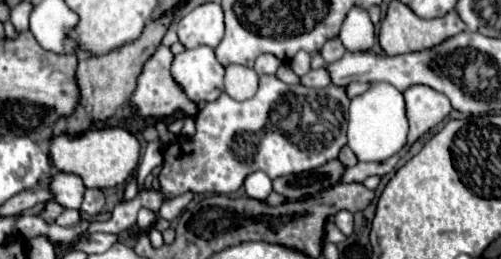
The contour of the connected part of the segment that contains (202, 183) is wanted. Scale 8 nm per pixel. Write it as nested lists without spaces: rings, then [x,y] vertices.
[[[261,75],[257,93],[247,101],[235,101],[229,95],[221,95],[219,99],[205,103],[199,109],[199,115],[195,117],[197,131],[189,141],[175,141],[173,145],[167,145],[161,173],[157,175],[159,189],[153,187],[141,187],[137,191],[137,197],[131,201],[119,201],[113,209],[113,217],[105,223],[93,221],[89,231],[103,231],[103,233],[123,233],[129,229],[141,207],[147,207],[151,211],[159,211],[161,205],[177,195],[183,195],[185,191],[191,193],[235,193],[247,179],[247,175],[255,171],[265,171],[271,179],[291,175],[291,173],[303,173],[315,167],[321,167],[323,163],[335,159],[339,155],[339,149],[347,143],[347,125],[345,119],[339,121],[339,127],[325,133],[309,133],[309,125],[303,125],[303,119],[299,119],[297,105],[299,95],[303,93],[329,93],[329,101],[339,101],[339,111],[347,111],[349,97],[347,87],[329,85],[325,91],[307,89],[303,85],[287,85],[277,79],[277,75]]]

